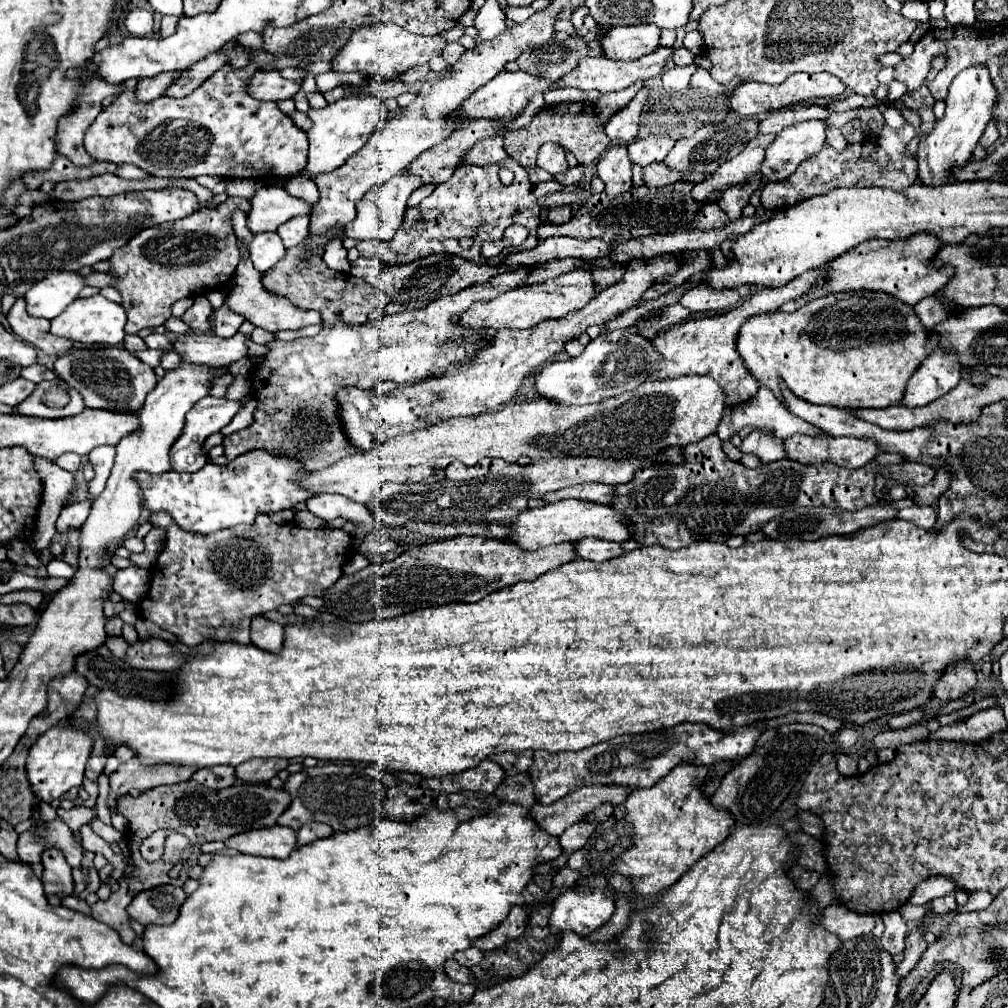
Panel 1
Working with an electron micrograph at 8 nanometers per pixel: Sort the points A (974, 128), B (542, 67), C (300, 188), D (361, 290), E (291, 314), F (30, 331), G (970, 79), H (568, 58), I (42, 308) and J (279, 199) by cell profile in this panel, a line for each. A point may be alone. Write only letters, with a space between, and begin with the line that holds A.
A G
B H
C
D
E
F
I
J

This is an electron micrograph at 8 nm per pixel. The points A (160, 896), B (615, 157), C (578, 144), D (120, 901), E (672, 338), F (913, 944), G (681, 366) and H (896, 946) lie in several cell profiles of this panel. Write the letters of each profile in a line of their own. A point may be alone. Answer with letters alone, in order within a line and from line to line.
A
B
C
D
E G
F
H

